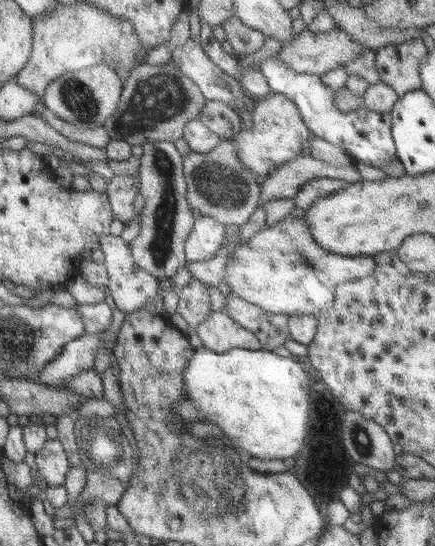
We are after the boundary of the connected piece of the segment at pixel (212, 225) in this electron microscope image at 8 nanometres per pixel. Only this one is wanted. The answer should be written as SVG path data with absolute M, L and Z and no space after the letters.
M210 216L195 218L184 245L187 262L204 262L216 256L226 242L225 225Z

